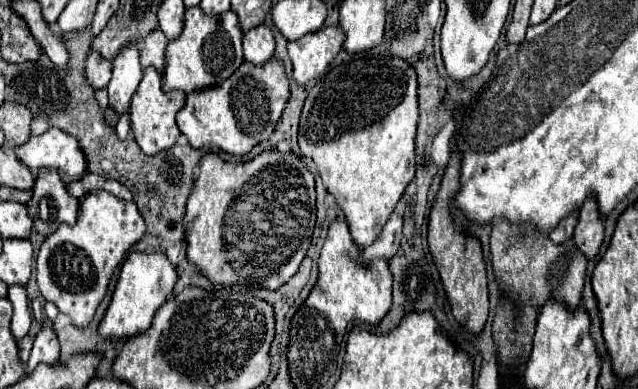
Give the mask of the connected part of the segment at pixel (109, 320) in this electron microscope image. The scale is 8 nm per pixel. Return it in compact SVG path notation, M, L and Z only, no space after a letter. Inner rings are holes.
M129 252L123 262L109 310L99 326L105 338L129 338L149 328L155 312L165 304L177 282L177 268L169 262L165 252Z

